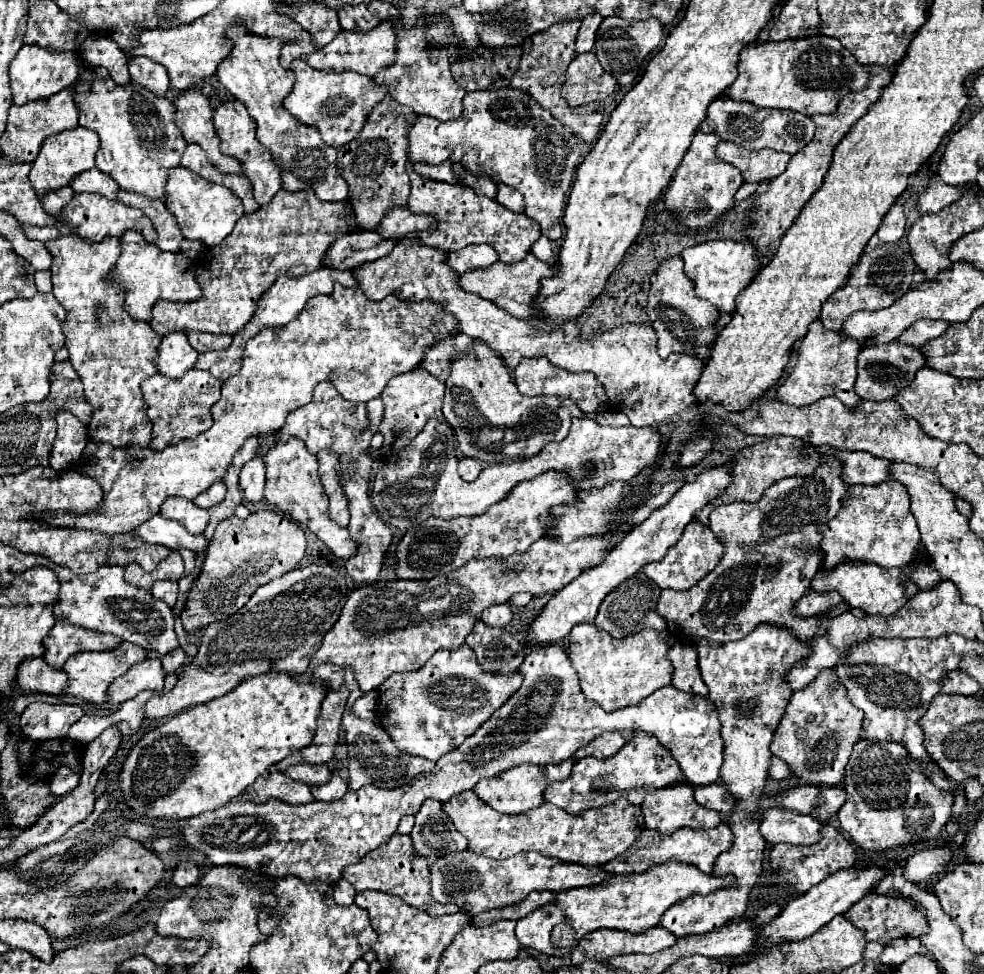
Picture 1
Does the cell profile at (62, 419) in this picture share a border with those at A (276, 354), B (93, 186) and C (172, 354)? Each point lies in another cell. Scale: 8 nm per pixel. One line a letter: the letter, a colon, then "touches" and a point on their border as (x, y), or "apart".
A: touches (81, 454)
B: apart
C: apart

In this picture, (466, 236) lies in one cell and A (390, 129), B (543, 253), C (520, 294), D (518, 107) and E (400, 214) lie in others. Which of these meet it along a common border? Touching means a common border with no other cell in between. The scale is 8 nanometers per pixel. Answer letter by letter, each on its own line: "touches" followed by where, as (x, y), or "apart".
A: touches (410, 182)
B: touches (535, 242)
C: touches (514, 262)
D: touches (534, 220)
E: touches (422, 214)

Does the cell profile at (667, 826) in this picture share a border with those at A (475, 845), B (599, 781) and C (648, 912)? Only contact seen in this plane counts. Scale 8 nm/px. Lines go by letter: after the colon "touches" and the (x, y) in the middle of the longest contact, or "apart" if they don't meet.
A: touches (642, 816)
B: touches (660, 789)
C: apart

